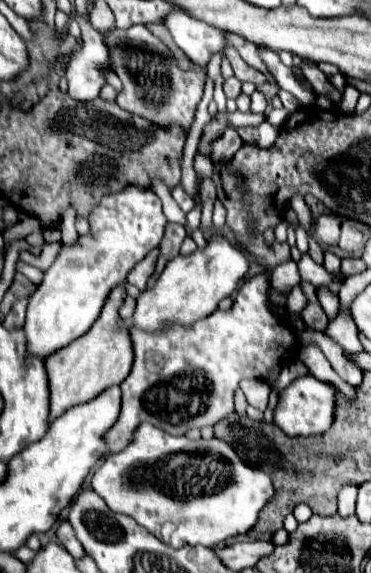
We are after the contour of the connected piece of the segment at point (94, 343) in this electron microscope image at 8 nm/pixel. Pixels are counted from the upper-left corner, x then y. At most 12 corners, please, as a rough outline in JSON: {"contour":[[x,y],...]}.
{"contour":[[110,291],[88,333],[46,359],[48,423],[126,379],[132,341]]}

